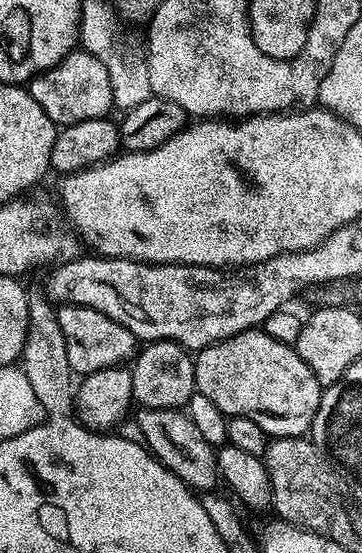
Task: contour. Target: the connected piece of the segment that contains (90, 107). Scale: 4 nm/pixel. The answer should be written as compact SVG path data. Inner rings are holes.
M75 48L71 54L64 56L64 60L60 60L60 64L30 79L28 89L32 100L36 100L36 104L40 104L40 108L48 112L48 116L59 128L80 124L80 120L105 118L111 113L109 110L115 109L108 68L102 63L102 59L81 48Z

